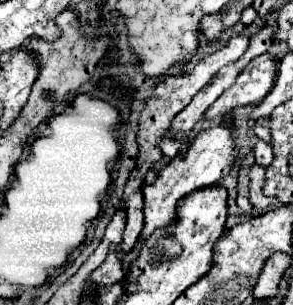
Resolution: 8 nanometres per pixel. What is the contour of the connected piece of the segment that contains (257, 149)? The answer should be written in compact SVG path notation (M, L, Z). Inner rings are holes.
M257 141L255 147L253 147L253 155L255 155L255 161L263 167L267 167L271 161L273 161L273 151L271 151L271 145L269 143L263 143L263 141Z

